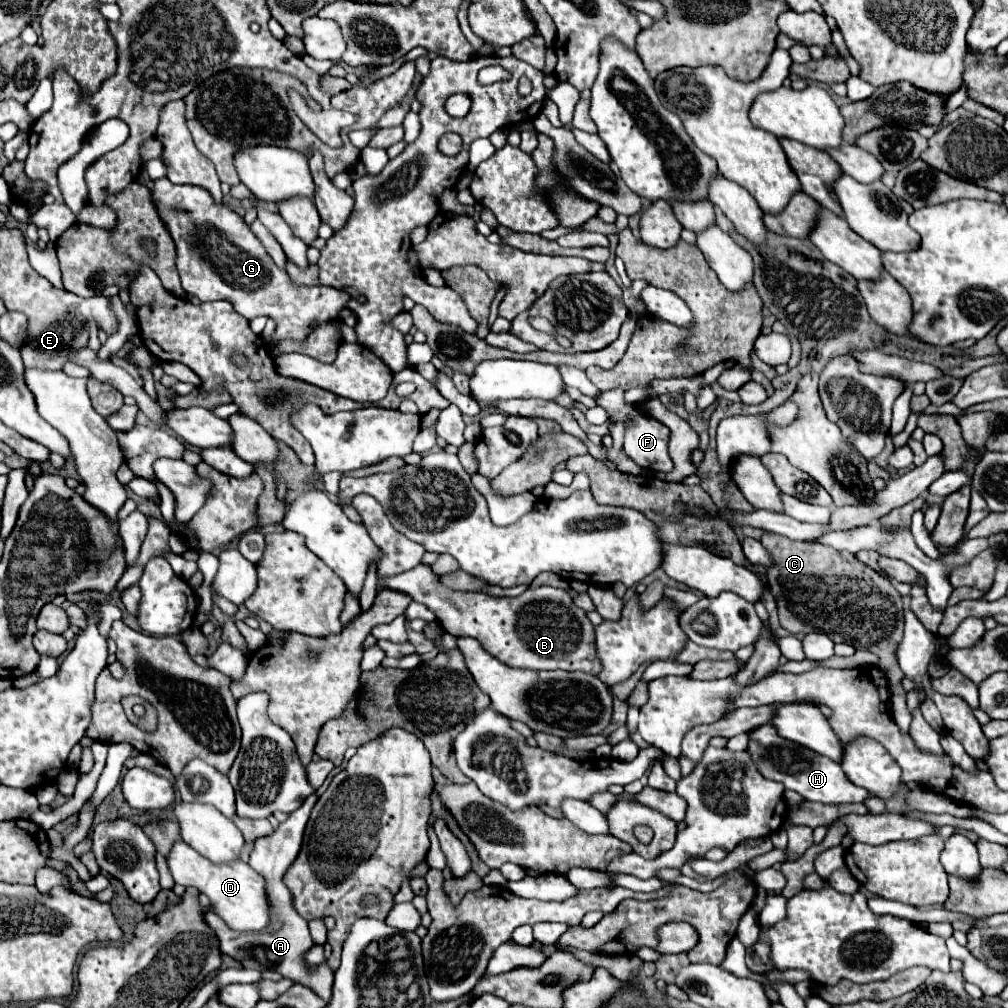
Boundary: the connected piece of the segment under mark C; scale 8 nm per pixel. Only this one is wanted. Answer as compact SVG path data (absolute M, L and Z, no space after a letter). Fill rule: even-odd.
M764 533L762 543L774 561L766 571L766 579L778 601L780 625L792 635L816 631L828 635L834 643L848 643L854 649L876 653L880 657L880 667L890 669L888 683L892 695L904 693L900 685L904 675L894 661L894 651L904 635L904 609L902 597L892 583L848 551L790 541L774 533Z

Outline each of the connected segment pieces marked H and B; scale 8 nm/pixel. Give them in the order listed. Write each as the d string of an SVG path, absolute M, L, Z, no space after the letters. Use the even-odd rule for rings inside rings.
M764 723L752 731L748 731L748 747L746 747L750 759L754 761L760 775L764 775L770 781L782 783L786 789L800 793L806 801L820 801L820 803L862 803L870 793L862 787L856 787L842 767L834 763L832 759L820 757L818 753L812 753L810 749L804 749L798 743L780 739L776 727L772 723Z
M418 565L412 571L406 571L402 575L394 575L384 581L388 589L408 593L414 601L426 605L438 619L438 623L444 627L444 631L456 635L456 637L474 637L478 639L488 653L492 653L498 661L502 661L508 667L518 669L562 669L562 671L584 671L590 675L600 673L600 659L596 657L594 649L594 625L586 617L586 611L576 607L570 599L570 595L564 589L556 587L538 587L528 589L518 597L492 597L486 593L474 593L474 591L448 591L444 583L440 583L440 575L432 571L430 565Z

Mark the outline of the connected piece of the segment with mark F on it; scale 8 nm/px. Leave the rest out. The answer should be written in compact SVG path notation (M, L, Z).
M638 413L636 423L626 429L624 453L642 469L672 471L674 463L668 455L670 429L652 419L648 413Z

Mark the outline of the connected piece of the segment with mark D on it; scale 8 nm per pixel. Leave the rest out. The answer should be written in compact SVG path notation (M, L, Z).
M176 843L168 855L168 867L176 883L184 887L196 887L200 893L208 895L214 913L224 919L232 931L262 931L272 923L270 901L266 895L266 881L244 861L232 861L224 865L214 865L198 851L186 843Z

